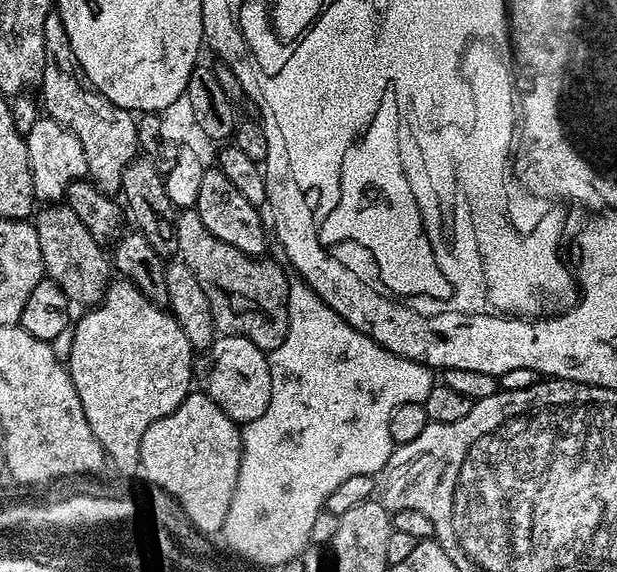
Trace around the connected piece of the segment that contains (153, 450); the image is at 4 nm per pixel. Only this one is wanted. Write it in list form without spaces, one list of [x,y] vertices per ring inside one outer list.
[[[191,392],[168,416],[156,420],[140,444],[140,474],[183,506],[192,526],[205,536],[221,535],[242,459],[242,432],[208,395]]]

